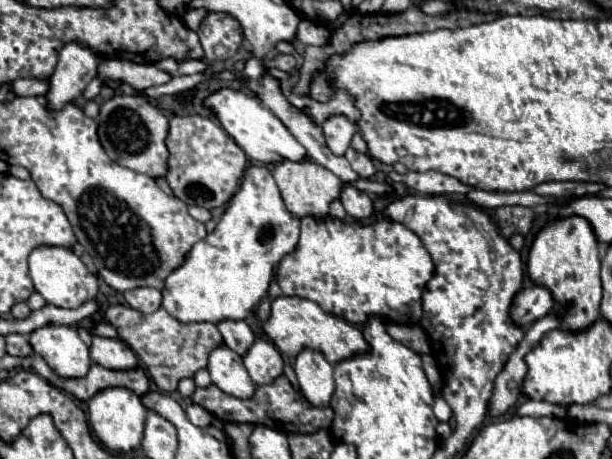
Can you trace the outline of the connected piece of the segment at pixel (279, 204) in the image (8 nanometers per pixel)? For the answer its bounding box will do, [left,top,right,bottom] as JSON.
[162,166,300,322]

